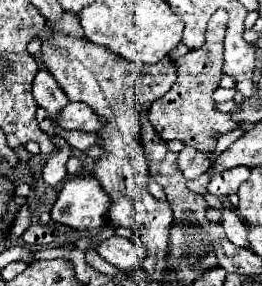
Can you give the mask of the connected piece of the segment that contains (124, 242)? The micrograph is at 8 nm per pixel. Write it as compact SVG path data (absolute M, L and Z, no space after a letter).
M109 237L101 243L95 243L95 251L111 265L115 265L117 269L135 269L141 267L143 259L145 259L145 247L143 245L135 245L125 237Z

